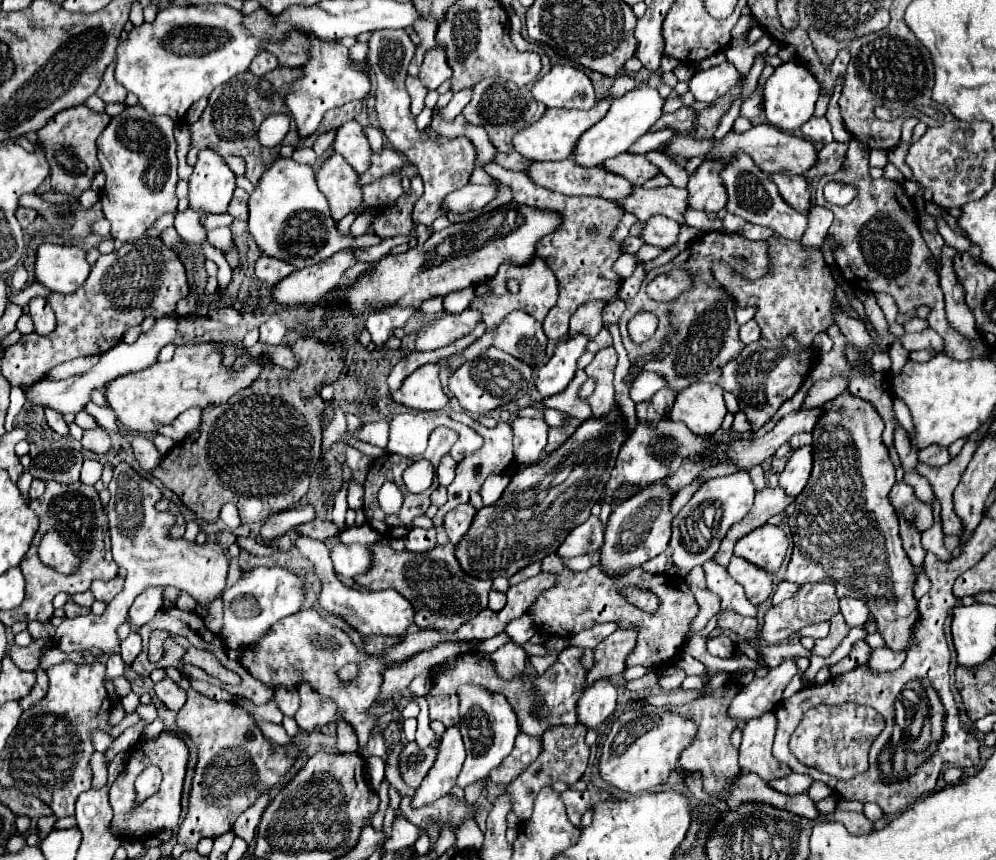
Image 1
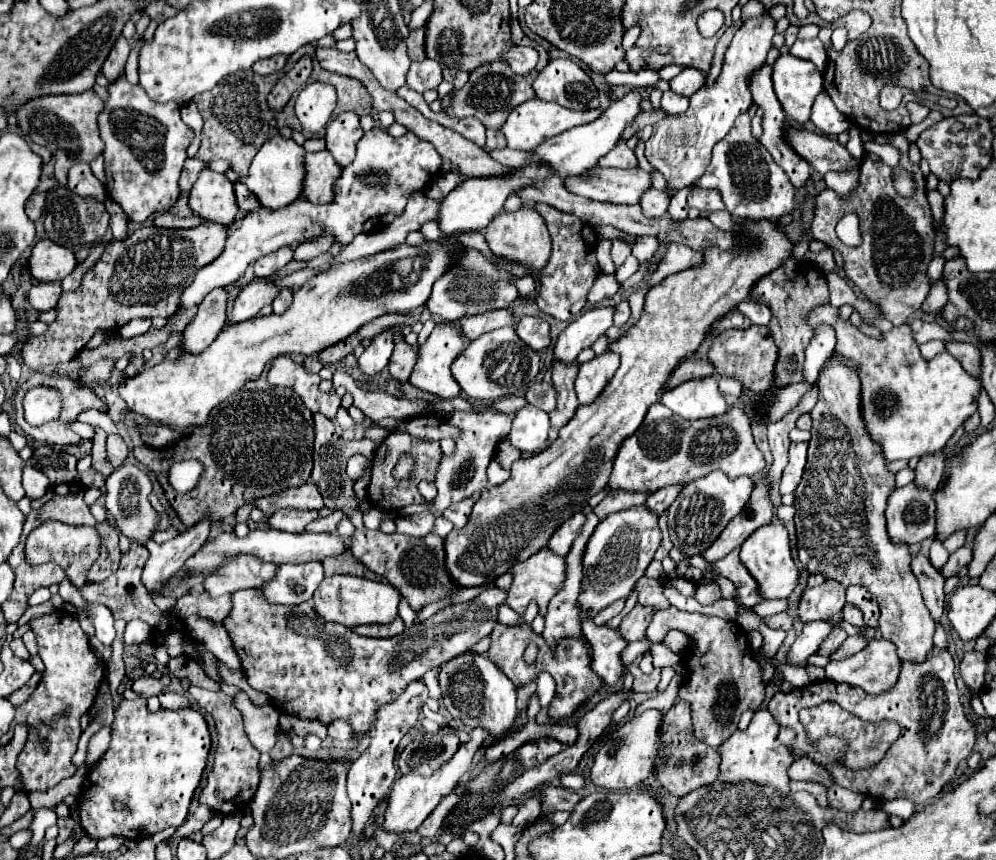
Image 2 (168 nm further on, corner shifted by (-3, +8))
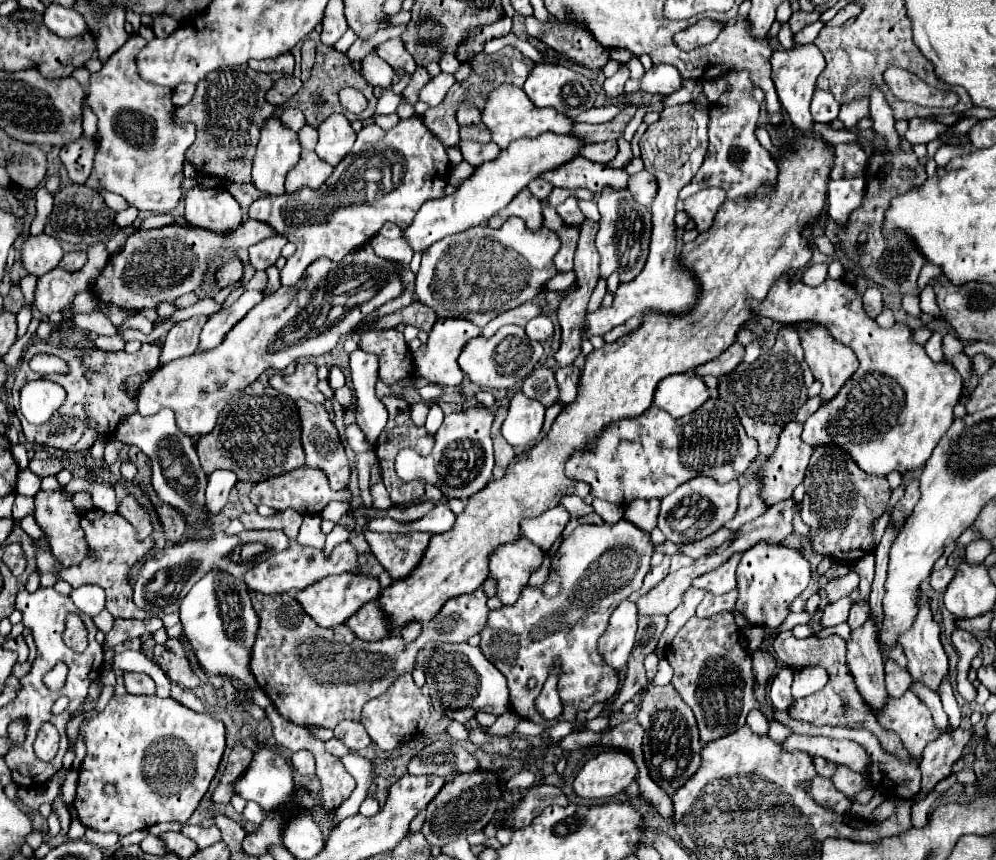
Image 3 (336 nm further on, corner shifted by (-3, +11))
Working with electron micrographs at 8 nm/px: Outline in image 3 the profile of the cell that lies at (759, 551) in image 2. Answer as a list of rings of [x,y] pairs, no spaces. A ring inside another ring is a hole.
[[[756,543],[738,563],[738,611],[754,625],[778,627],[788,617],[788,603],[796,599],[810,581],[810,563],[796,549],[778,543]]]

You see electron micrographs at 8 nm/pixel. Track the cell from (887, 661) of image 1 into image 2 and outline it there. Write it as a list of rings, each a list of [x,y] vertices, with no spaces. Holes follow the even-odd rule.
[[[874,638],[868,642],[868,646],[864,650],[860,650],[852,658],[846,658],[840,662],[828,662],[828,666],[826,666],[828,680],[860,686],[868,694],[882,694],[886,690],[892,690],[898,682],[898,674],[900,674],[900,658],[896,654],[896,646],[884,638]]]

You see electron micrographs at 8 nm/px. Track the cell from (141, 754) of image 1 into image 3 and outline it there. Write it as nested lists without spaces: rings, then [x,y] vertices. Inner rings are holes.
[[[124,695],[112,697],[104,711],[96,713],[88,725],[82,727],[88,753],[80,767],[78,779],[78,793],[74,799],[74,807],[78,811],[78,819],[84,827],[102,833],[118,833],[128,835],[138,829],[148,829],[156,823],[176,821],[186,823],[188,817],[198,807],[200,799],[204,797],[218,763],[222,759],[226,747],[226,735],[222,721],[210,717],[208,713],[196,713],[174,699],[160,699],[160,697],[138,697],[138,695]],[[106,783],[114,783],[118,789],[116,797],[106,797],[102,787]]]

